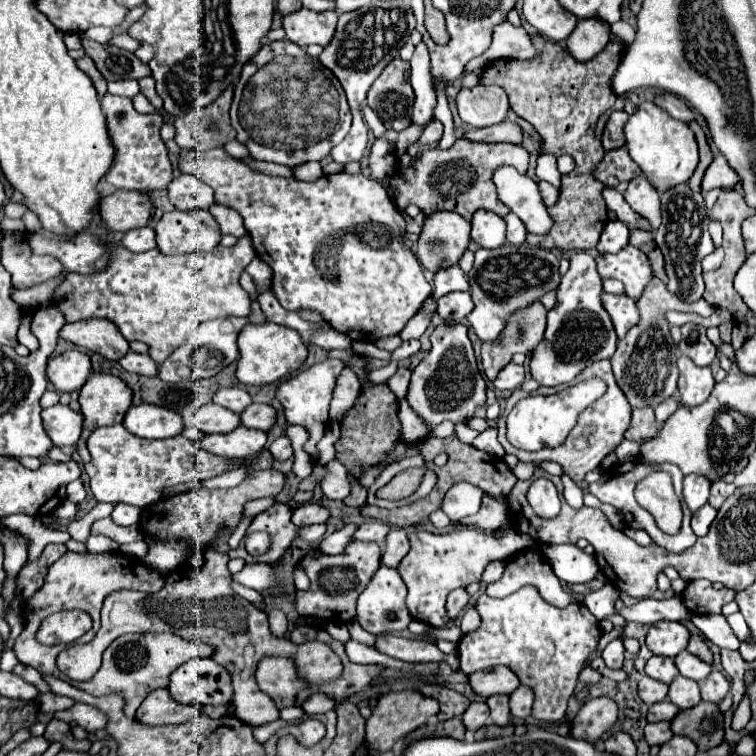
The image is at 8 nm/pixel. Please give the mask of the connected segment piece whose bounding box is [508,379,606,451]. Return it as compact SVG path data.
M590 379L584 383L578 383L574 387L568 387L556 395L530 395L526 399L520 399L514 409L508 415L508 441L526 451L540 451L546 447L558 447L564 443L572 427L576 425L576 419L580 411L584 411L592 401L596 401L606 391L604 381Z

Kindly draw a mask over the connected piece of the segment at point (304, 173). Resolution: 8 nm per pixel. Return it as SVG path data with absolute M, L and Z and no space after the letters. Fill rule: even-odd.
M304 163L294 169L294 177L302 179L302 181L316 181L322 175L324 175L324 171L322 171L320 163Z

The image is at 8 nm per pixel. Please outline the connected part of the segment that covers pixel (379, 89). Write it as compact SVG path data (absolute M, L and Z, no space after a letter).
M396 57L368 91L368 105L388 129L402 131L412 123L412 103L410 63Z

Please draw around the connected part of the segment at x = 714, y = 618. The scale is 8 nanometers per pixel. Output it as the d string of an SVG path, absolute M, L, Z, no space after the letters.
M694 615L692 623L704 633L706 639L716 643L718 647L728 647L728 649L740 647L740 641L736 639L728 621L722 615Z

